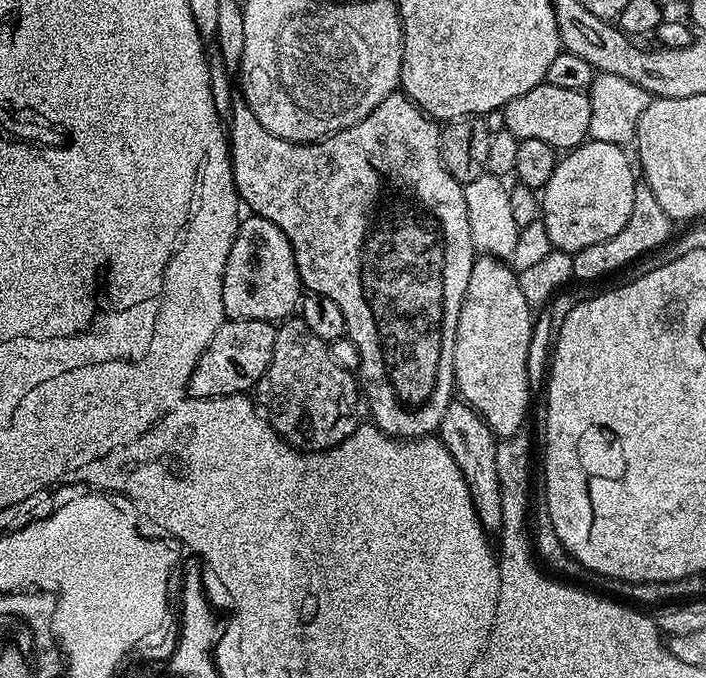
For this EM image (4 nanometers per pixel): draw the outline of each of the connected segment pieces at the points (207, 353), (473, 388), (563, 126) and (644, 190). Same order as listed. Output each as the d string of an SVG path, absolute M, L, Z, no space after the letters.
M225 320L214 338L210 338L210 346L202 350L194 374L190 374L188 396L218 398L251 393L270 366L276 330L277 325L271 320Z
M477 255L470 270L470 282L466 286L462 310L458 314L458 330L454 342L454 388L459 399L465 400L488 423L497 438L517 435L523 429L520 427L532 404L534 384L528 378L528 355L533 327L534 309L522 295L519 275L499 259Z
M545 82L534 86L534 90L526 90L526 94L518 94L518 98L504 105L502 115L503 127L519 141L539 138L557 150L571 150L589 139L592 111L587 91L565 90Z
M645 182L637 183L636 193L634 194L634 210L614 238L606 242L598 242L594 246L586 246L572 257L574 262L573 277L579 280L600 280L603 276L608 276L611 272L627 269L628 265L633 264L641 256L649 255L656 248L665 247L673 239L672 228L674 221L662 210L662 205L654 194L650 186Z

